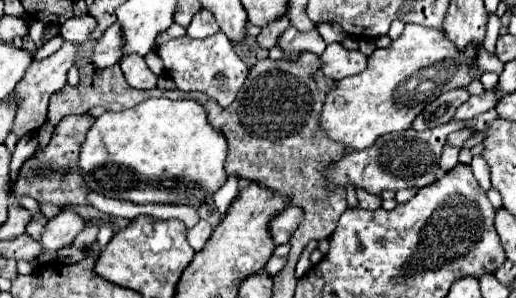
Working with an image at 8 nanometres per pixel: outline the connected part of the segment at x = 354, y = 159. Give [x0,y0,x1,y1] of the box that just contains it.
[328,108,498,194]

